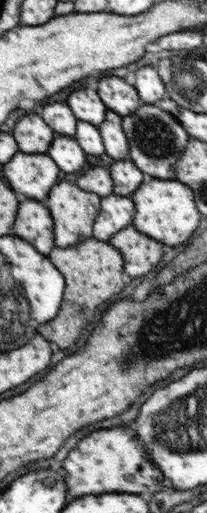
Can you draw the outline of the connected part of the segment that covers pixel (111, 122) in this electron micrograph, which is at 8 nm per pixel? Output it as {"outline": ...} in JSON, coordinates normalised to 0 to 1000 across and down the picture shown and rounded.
{"outline":[[[522,214],[498,242],[478,246],[483,263],[498,269],[502,296],[556,312],[614,310],[623,300],[623,275],[589,246],[589,226]]]}

